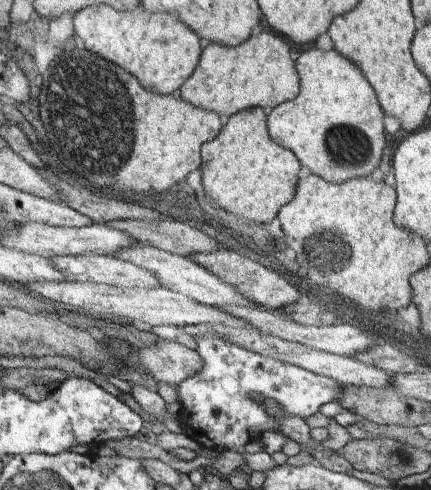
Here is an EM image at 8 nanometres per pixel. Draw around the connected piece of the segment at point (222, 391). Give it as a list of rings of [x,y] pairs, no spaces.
[[[208,335],[197,337],[196,349],[203,357],[204,366],[198,374],[188,377],[180,383],[179,402],[184,412],[188,414],[190,435],[198,442],[203,442],[209,447],[222,450],[243,451],[244,445],[253,440],[260,440],[261,434],[266,431],[278,430],[278,420],[267,412],[266,406],[261,403],[261,398],[268,397],[274,400],[277,408],[289,415],[299,416],[306,420],[314,412],[318,412],[320,404],[339,400],[339,392],[342,386],[330,377],[317,375],[308,369],[262,356],[242,346],[232,344],[222,337]]]

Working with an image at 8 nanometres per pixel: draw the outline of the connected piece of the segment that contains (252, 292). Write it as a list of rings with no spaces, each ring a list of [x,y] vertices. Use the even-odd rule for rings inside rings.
[[[220,248],[212,252],[190,253],[186,257],[204,267],[207,271],[214,273],[214,276],[217,276],[220,280],[228,283],[250,303],[254,303],[267,311],[278,310],[304,299],[297,288],[290,285],[278,273],[272,272],[272,270],[265,268],[258,262],[243,257],[230,249]]]

